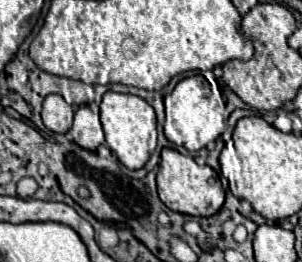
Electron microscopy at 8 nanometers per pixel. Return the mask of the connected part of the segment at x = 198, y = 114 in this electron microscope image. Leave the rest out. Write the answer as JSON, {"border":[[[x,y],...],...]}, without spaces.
{"border":[[[194,74],[194,76],[182,78],[172,90],[172,94],[164,97],[164,134],[172,144],[184,146],[188,152],[196,152],[208,146],[210,142],[214,142],[226,130],[227,120],[231,112],[236,109],[235,105],[225,98],[225,94],[230,94],[229,92],[232,91],[216,75],[215,89],[217,94],[214,98],[208,80],[202,74]]]}

